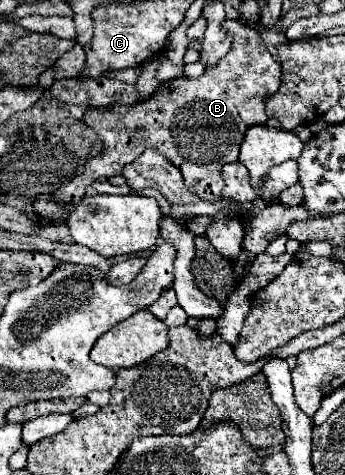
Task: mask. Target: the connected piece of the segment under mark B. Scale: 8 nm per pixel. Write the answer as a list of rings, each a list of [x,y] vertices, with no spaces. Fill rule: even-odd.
[[[226,18],[222,28],[232,34],[232,46],[228,54],[222,56],[216,66],[206,68],[200,78],[180,76],[162,82],[156,94],[132,106],[114,104],[110,108],[86,110],[84,124],[102,136],[102,154],[90,158],[86,170],[76,180],[52,194],[54,200],[80,202],[92,180],[118,176],[142,150],[160,148],[160,152],[180,168],[186,186],[194,194],[206,202],[216,202],[224,184],[220,168],[226,162],[238,160],[240,144],[250,126],[266,124],[266,100],[280,88],[280,64],[266,50],[260,32],[234,18]]]

